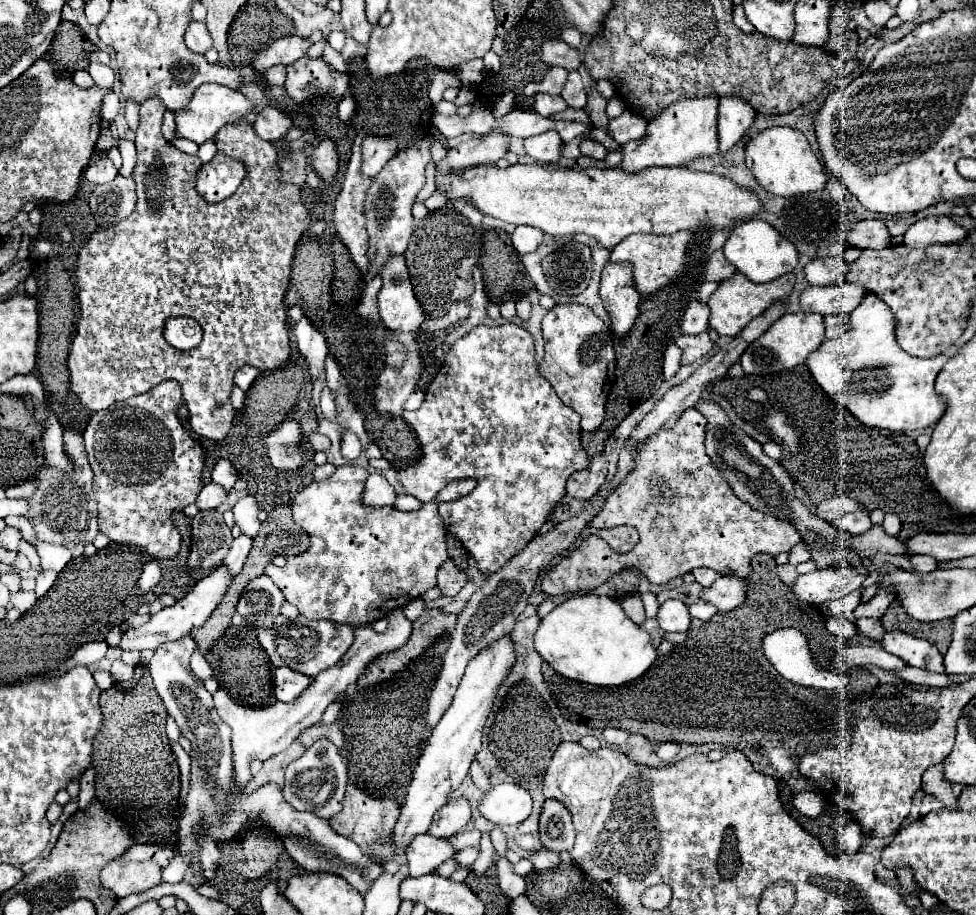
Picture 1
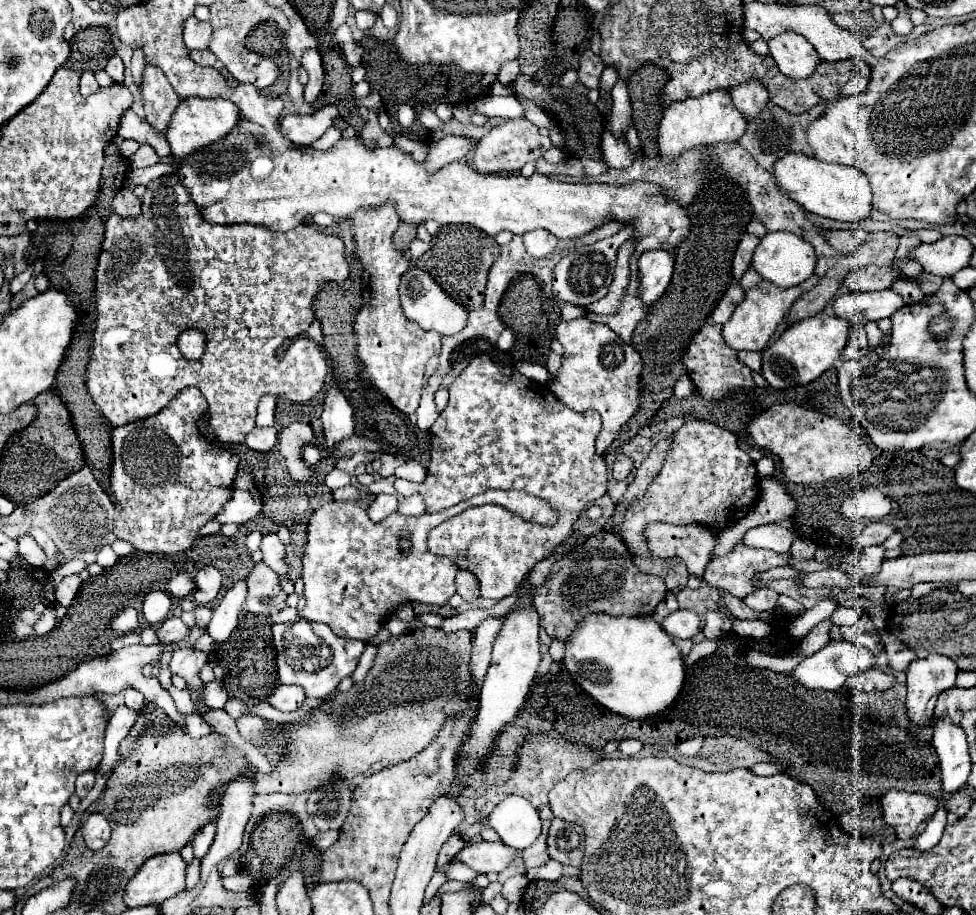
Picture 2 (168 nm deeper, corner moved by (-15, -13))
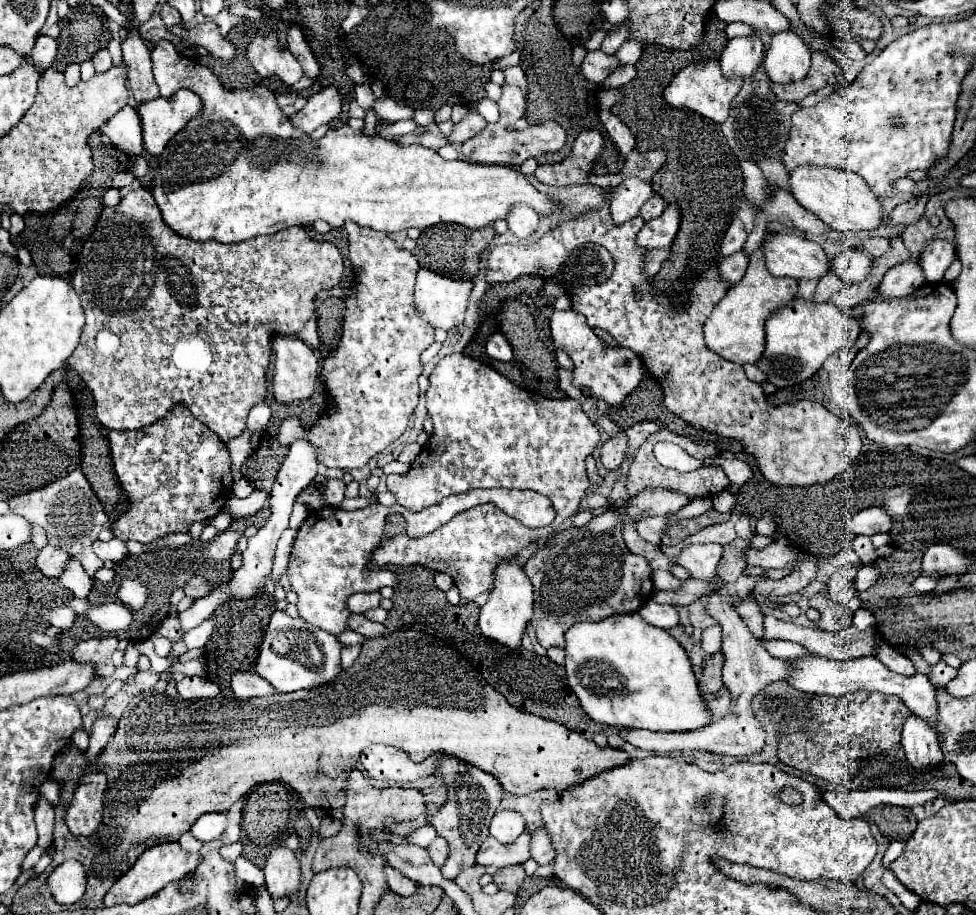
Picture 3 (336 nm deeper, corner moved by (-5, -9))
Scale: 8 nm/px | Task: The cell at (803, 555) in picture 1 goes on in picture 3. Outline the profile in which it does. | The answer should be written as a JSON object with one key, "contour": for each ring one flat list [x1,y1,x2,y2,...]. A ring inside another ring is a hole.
{"contour":[[716,578,712,582,698,582,698,580,686,580,682,582,682,586,678,590,654,590,654,594,650,596,654,602,658,604,672,604,672,606,688,606,694,600,698,600,698,596,706,595,712,588,722,588,725,583,721,578]]}

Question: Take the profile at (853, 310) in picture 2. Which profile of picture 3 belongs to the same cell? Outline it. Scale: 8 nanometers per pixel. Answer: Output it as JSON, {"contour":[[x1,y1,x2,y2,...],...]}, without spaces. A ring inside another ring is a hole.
{"contour":[[910,258,910,260,904,260,902,264,896,264,892,270,884,274,878,286,878,296,880,298,910,296,922,284,926,284,922,266,918,266,918,258]]}

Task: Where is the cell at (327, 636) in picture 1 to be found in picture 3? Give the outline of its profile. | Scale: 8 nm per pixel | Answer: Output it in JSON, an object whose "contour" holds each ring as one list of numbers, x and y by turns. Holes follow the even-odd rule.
{"contour":[[274,610,268,620,264,640,260,644,260,654,252,670,268,680,276,688,276,692,314,688,330,682,334,676,340,674,340,650,342,644,336,640,336,636,314,628,300,618,292,618,284,610]]}

